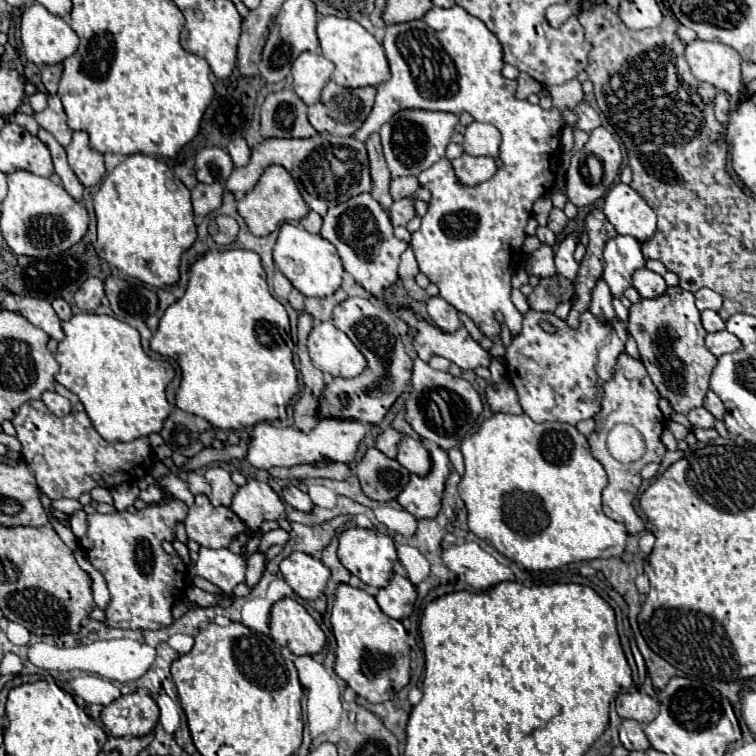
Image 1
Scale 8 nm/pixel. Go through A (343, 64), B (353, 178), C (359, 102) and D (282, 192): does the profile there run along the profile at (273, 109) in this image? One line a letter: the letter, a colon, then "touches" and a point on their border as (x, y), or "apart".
A: apart
B: touches (290, 137)
C: touches (309, 121)
D: apart

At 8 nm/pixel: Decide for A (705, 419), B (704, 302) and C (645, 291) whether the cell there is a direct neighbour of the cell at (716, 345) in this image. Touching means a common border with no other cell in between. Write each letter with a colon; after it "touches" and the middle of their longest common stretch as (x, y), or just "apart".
A: apart
B: apart
C: apart

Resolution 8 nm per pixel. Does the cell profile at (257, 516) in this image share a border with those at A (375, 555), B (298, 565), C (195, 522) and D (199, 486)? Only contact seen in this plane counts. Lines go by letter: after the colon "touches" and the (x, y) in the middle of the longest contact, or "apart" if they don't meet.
A: apart
B: apart
C: touches (241, 519)
D: apart

